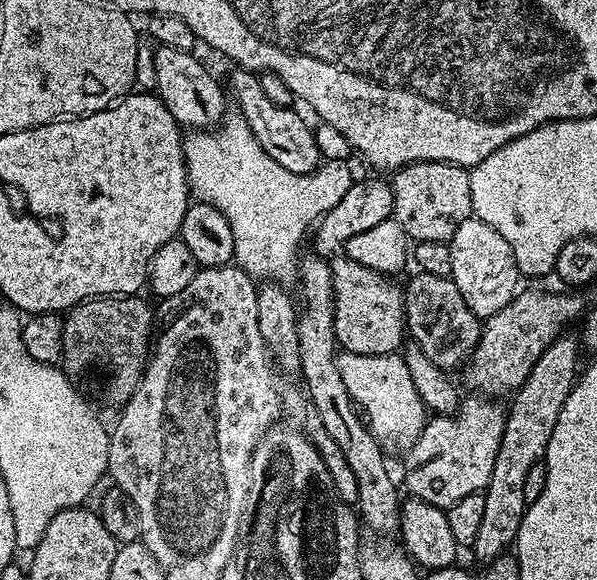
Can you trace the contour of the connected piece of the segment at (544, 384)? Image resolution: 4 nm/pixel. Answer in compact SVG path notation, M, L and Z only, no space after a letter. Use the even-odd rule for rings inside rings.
M564 333L554 339L545 353L537 357L537 365L533 365L529 377L525 377L525 381L519 386L515 395L517 399L512 401L511 407L509 403L506 408L507 420L502 423L503 433L499 437L497 461L493 461L493 477L489 477L487 490L482 492L485 497L485 514L481 516L481 529L473 548L473 554L483 559L482 561L490 561L504 554L515 542L528 505L525 501L525 477L529 477L529 469L533 469L533 465L540 463L547 454L549 437L553 437L553 425L557 425L557 417L561 417L561 405L565 405L565 397L569 397L581 367L579 351L581 352L580 340L576 336L574 339L571 333ZM523 426L527 427L529 435L523 435Z

